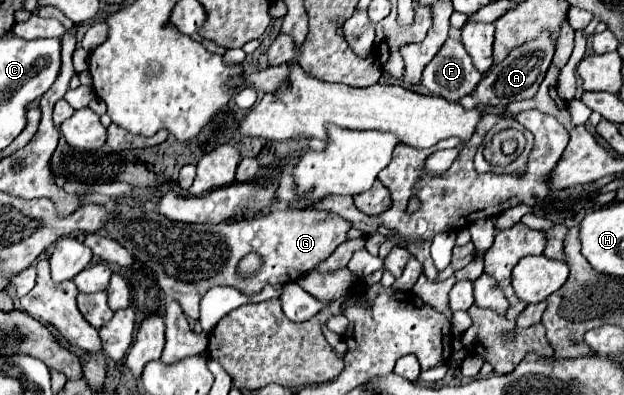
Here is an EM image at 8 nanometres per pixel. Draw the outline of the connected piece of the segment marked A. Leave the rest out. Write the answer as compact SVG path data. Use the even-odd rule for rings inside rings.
M542 31L540 39L534 39L530 43L520 45L518 49L510 51L510 55L502 63L490 67L488 75L480 81L478 91L474 95L462 97L458 103L464 109L474 109L478 103L506 107L512 101L530 99L538 91L538 87L540 87L540 83L542 83L542 79L544 79L544 75L552 63L552 57L554 57L554 41L550 39L550 31Z

